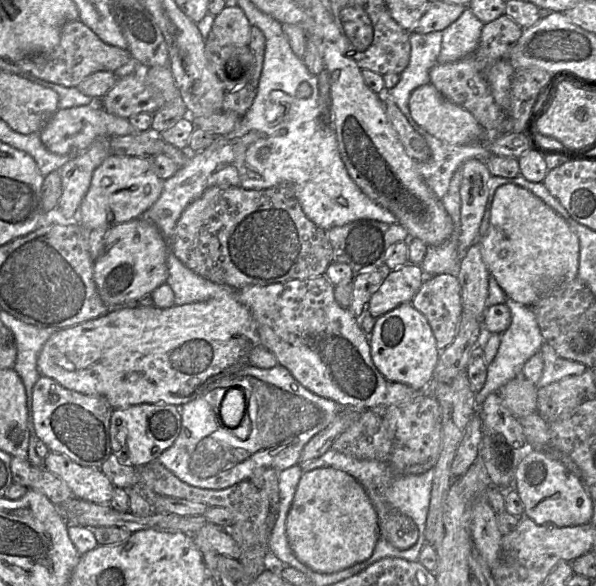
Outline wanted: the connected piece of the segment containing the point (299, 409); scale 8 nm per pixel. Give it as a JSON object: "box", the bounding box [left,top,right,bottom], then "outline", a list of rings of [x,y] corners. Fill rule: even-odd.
{"box":[157,365,342,490],"outline":[[[248,365],[239,372],[225,377],[212,385],[194,400],[183,404],[181,429],[174,443],[164,450],[157,460],[181,481],[198,488],[220,490],[251,478],[258,467],[271,467],[278,472],[300,464],[300,455],[306,444],[320,431],[330,425],[342,410],[333,400],[318,396],[301,385],[290,371],[276,365],[261,369]],[[241,390],[244,393],[246,410],[240,424],[230,428],[220,417],[220,407],[227,392]]]}

